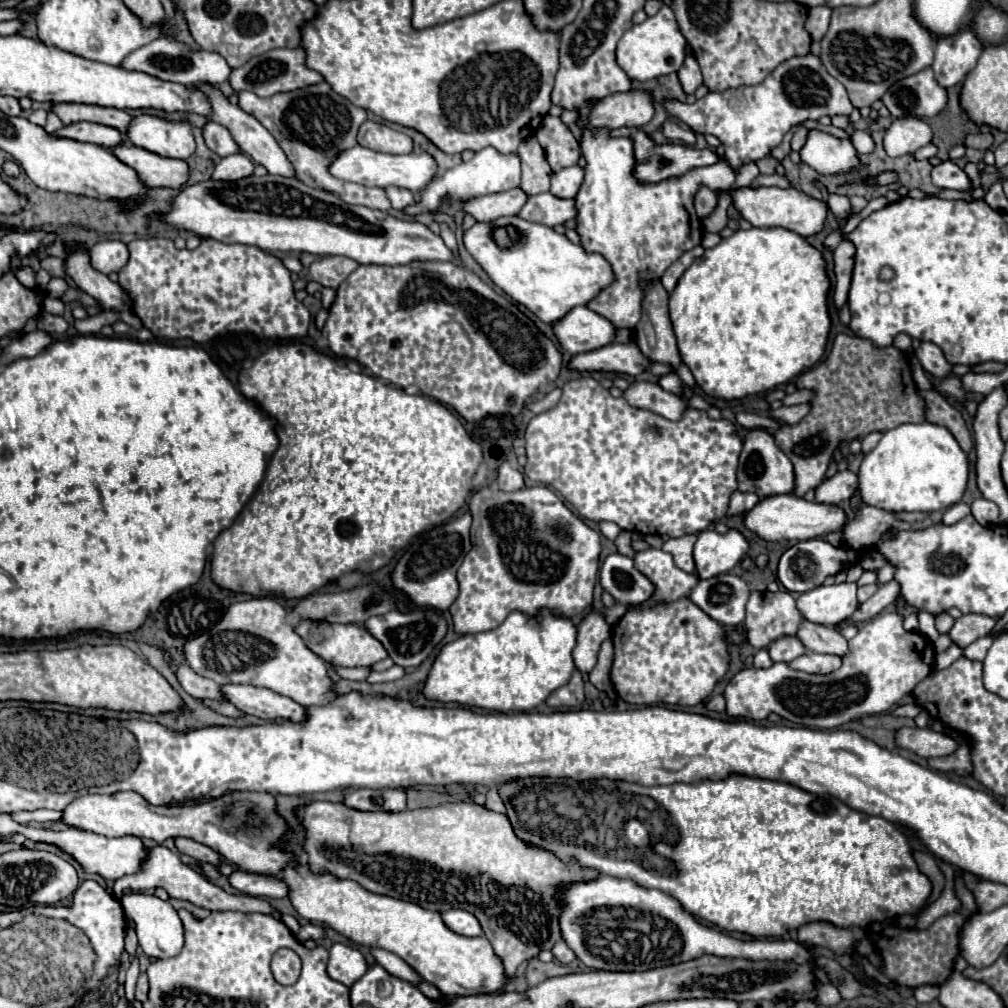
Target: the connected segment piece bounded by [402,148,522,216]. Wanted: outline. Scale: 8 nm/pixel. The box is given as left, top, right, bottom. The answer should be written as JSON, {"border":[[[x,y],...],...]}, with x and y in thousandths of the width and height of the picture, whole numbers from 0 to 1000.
{"border":[[[478,147],[474,149],[468,159],[464,161],[456,161],[454,165],[442,169],[437,177],[429,179],[419,190],[417,190],[417,198],[413,198],[411,202],[403,204],[399,210],[405,214],[413,214],[413,212],[421,212],[421,210],[433,210],[440,198],[468,198],[474,194],[482,194],[482,192],[490,192],[490,190],[502,190],[508,188],[512,185],[516,185],[516,157],[514,153],[496,153],[492,147]]]}

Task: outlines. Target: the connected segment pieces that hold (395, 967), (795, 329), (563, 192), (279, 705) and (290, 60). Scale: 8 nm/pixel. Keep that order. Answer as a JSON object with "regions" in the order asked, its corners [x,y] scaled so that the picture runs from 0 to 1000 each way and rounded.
{"regions":[[[[367,940],[367,946],[371,948],[371,952],[381,958],[389,968],[395,968],[399,972],[405,972],[405,974],[415,974],[415,966],[399,952],[395,950],[393,946],[385,944],[385,942],[379,942],[379,940]]],[[[742,226],[742,228],[730,228],[726,234],[716,236],[708,246],[698,248],[698,252],[677,272],[673,284],[665,292],[665,317],[669,323],[669,331],[673,335],[673,347],[679,357],[679,361],[685,365],[685,369],[690,375],[690,381],[708,395],[728,397],[738,395],[744,391],[760,389],[772,381],[778,381],[786,377],[788,373],[796,371],[798,367],[806,365],[819,347],[821,329],[823,329],[823,312],[821,312],[821,288],[823,288],[823,276],[819,272],[819,258],[812,246],[802,242],[794,232],[780,228],[780,226]]],[[[565,165],[552,173],[548,173],[548,185],[546,190],[554,196],[569,196],[577,185],[579,179],[579,167]]],[[[222,679],[218,681],[218,687],[220,692],[232,698],[236,704],[252,708],[260,714],[288,712],[292,716],[298,716],[302,712],[302,704],[298,698],[266,683],[256,683],[248,679]]],[[[300,46],[296,48],[274,48],[268,52],[262,52],[260,56],[250,58],[242,65],[230,69],[228,73],[228,83],[230,87],[236,89],[248,89],[256,95],[272,95],[276,91],[288,91],[296,87],[304,87],[310,83],[319,81],[319,73],[304,65],[304,50]]]]}

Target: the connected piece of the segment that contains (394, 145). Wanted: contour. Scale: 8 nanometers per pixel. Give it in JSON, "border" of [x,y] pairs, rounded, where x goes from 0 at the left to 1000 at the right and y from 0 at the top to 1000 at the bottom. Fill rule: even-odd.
{"border":[[[363,119],[355,131],[355,143],[373,151],[383,153],[407,153],[411,143],[409,137],[397,129],[391,129],[383,123],[373,123]]]}

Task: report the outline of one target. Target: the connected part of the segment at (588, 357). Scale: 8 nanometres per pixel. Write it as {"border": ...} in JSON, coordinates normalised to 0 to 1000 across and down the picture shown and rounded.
{"border":[[[607,339],[601,345],[593,345],[589,349],[571,351],[565,359],[569,367],[599,367],[599,369],[617,369],[625,373],[637,371],[647,357],[637,351],[631,339],[615,341]]]}

